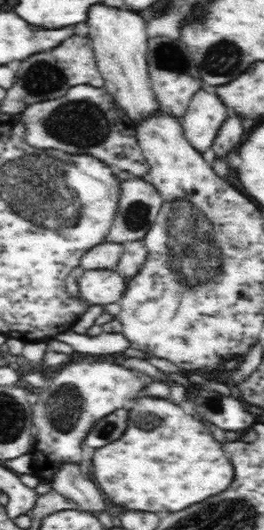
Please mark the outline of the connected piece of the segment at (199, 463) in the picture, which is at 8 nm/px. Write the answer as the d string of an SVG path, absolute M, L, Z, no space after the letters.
M156 397L136 399L134 407L127 413L127 427L120 440L104 448L96 448L91 459L94 466L91 478L114 504L124 506L126 510L178 512L220 494L230 486L235 477L234 467L200 418L186 414L180 405L170 399Z

